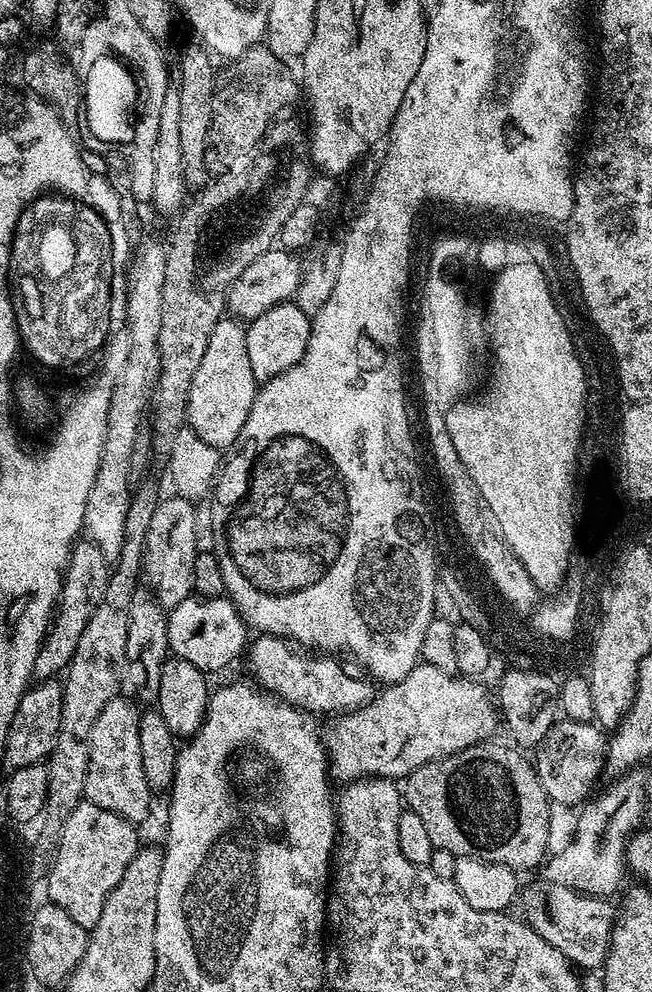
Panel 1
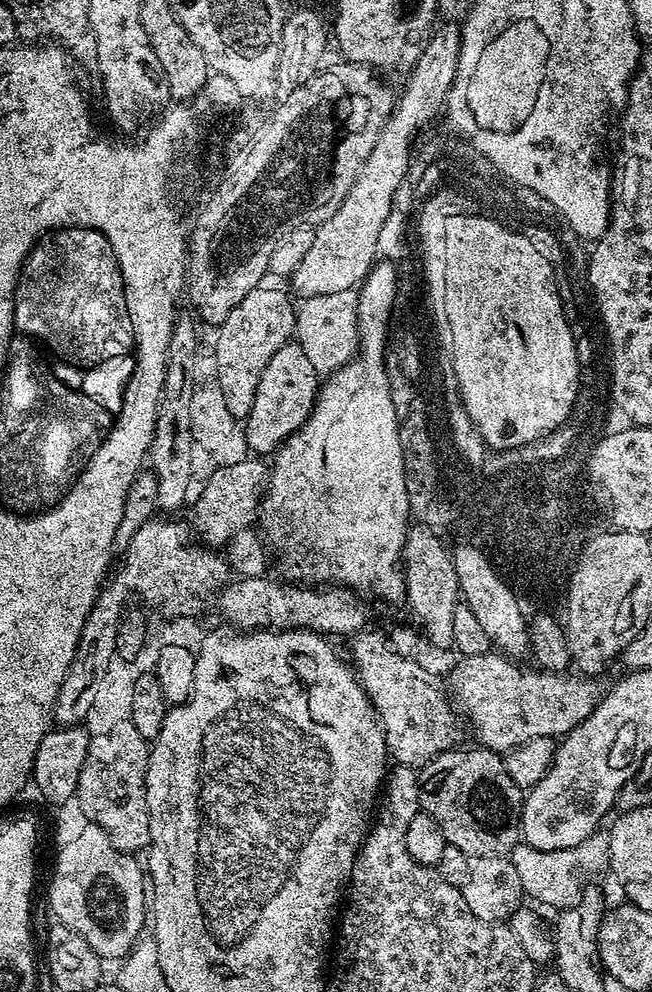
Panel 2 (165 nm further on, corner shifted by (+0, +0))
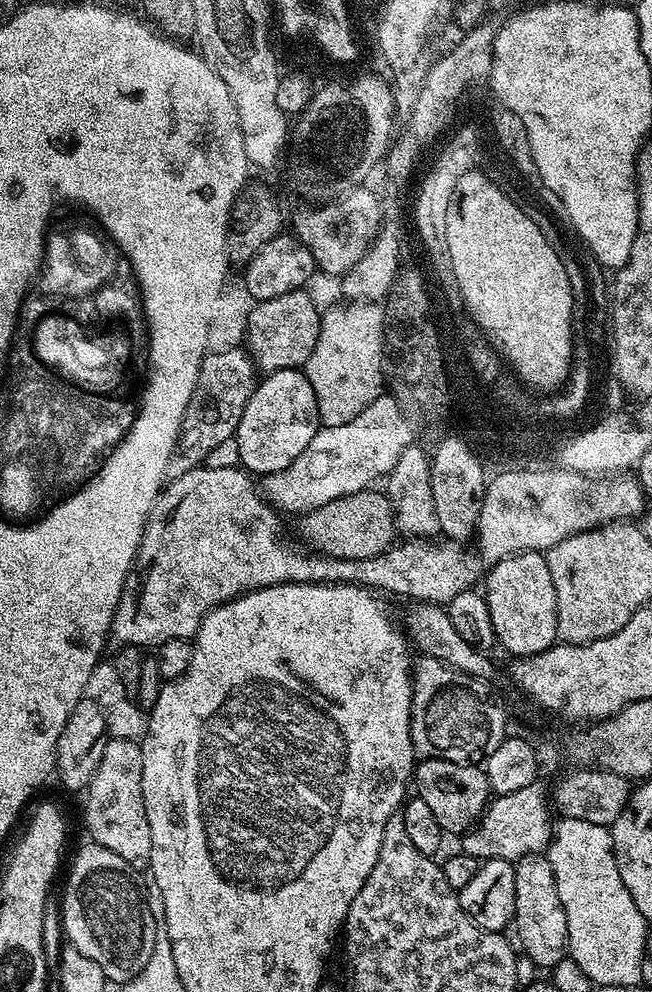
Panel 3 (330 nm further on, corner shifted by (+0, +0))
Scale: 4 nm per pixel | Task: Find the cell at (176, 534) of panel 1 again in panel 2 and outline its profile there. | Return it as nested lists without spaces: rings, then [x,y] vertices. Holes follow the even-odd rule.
[[[237,458],[232,464],[220,464],[215,470],[207,473],[205,480],[208,481],[205,482],[204,489],[196,500],[196,509],[192,512],[190,526],[203,543],[224,546],[234,534],[249,527],[253,521],[254,509],[257,507],[258,497],[266,480],[266,468],[256,460]]]

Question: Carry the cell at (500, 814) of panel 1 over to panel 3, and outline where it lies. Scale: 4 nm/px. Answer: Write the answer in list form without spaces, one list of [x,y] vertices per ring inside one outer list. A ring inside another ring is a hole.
[[[421,759],[414,769],[414,792],[444,827],[445,833],[463,834],[484,815],[490,803],[488,776],[483,767],[449,760]]]

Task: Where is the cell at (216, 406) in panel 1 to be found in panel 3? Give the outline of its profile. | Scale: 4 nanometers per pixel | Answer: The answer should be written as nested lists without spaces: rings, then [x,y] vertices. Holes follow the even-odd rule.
[[[308,290],[281,294],[278,298],[256,302],[249,314],[246,333],[247,351],[265,373],[279,368],[303,369],[310,354],[314,352],[321,315],[321,309],[316,309]]]

